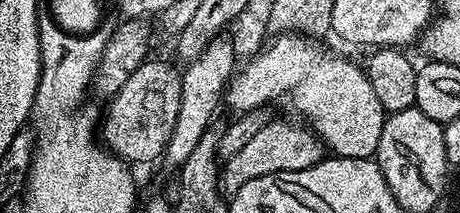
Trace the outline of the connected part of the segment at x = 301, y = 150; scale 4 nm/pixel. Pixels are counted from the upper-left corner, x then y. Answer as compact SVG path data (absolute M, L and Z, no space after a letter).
M267 120L259 132L253 132L253 136L249 136L249 144L245 144L241 152L237 152L222 163L221 186L228 195L237 193L243 184L249 184L249 180L257 176L269 176L277 172L301 172L323 161L325 147L319 141L318 134L302 121L294 121Z

